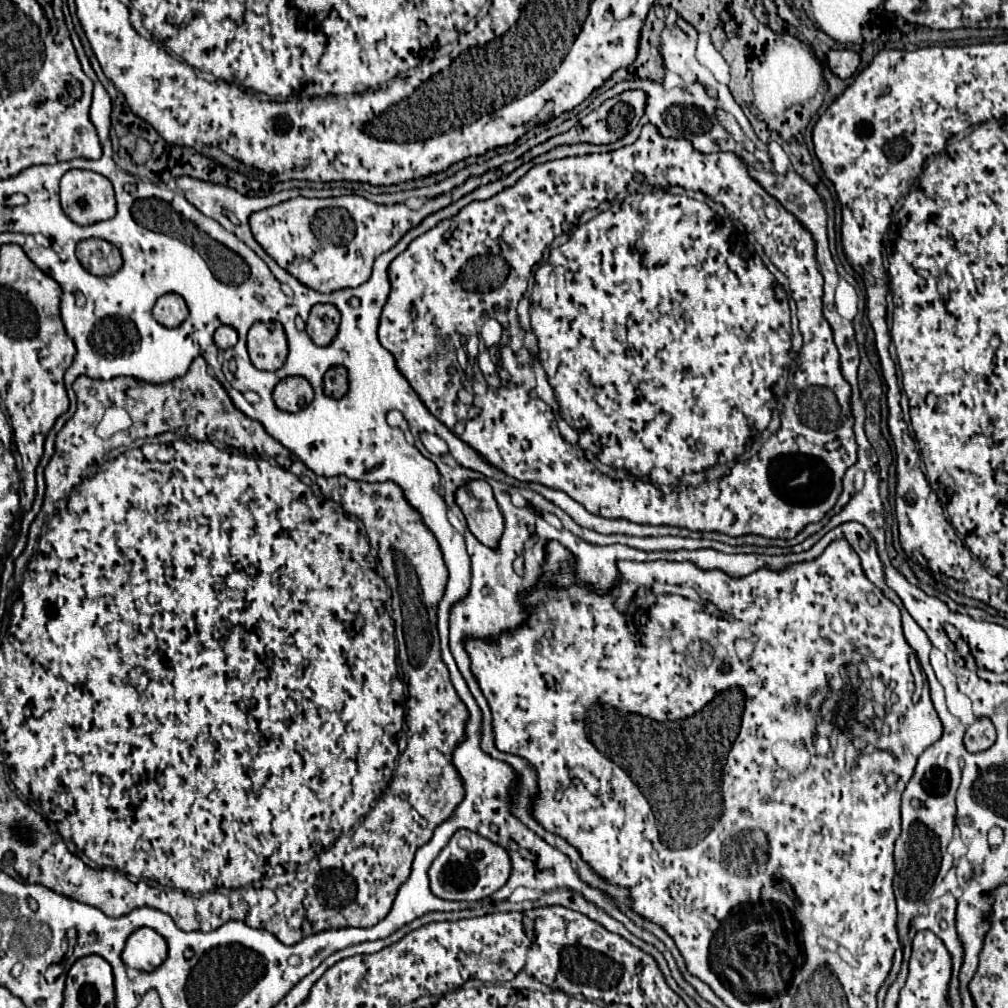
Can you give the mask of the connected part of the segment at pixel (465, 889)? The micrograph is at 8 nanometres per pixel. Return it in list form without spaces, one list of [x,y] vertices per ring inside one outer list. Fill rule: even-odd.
[[[459,829],[433,861],[429,869],[429,879],[433,893],[439,895],[441,899],[475,901],[485,899],[497,889],[501,889],[507,883],[509,873],[511,873],[511,859],[507,849],[469,829]]]

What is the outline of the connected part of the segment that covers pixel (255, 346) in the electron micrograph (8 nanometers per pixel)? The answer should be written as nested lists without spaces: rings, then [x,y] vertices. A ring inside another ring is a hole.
[[[277,321],[255,323],[247,335],[251,363],[263,371],[277,371],[287,359],[287,337]]]

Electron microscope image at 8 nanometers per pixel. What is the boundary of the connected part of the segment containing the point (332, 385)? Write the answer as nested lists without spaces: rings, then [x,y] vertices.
[[[331,367],[323,377],[323,391],[327,397],[341,399],[349,389],[347,369],[345,367]]]

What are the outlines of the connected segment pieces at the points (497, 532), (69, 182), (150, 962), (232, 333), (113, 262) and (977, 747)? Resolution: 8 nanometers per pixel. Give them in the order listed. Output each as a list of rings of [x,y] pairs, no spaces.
[[[471,481],[457,491],[457,503],[465,513],[471,533],[487,547],[497,549],[503,535],[503,515],[487,481]]]
[[[71,169],[61,179],[61,205],[77,225],[93,225],[115,217],[113,185],[95,171]]]
[[[151,927],[135,929],[127,937],[125,949],[121,953],[123,963],[139,971],[153,971],[155,967],[159,967],[159,963],[163,963],[165,957],[167,957],[167,943]]]
[[[227,325],[219,327],[219,329],[215,331],[215,343],[217,343],[219,349],[229,349],[229,347],[233,347],[233,345],[237,343],[237,331],[235,331],[233,327],[227,327]]]
[[[85,239],[77,243],[77,259],[93,275],[113,275],[123,265],[119,249],[105,239]]]
[[[979,717],[973,725],[967,727],[965,739],[963,739],[967,751],[979,753],[989,749],[995,743],[995,727],[989,717]]]

